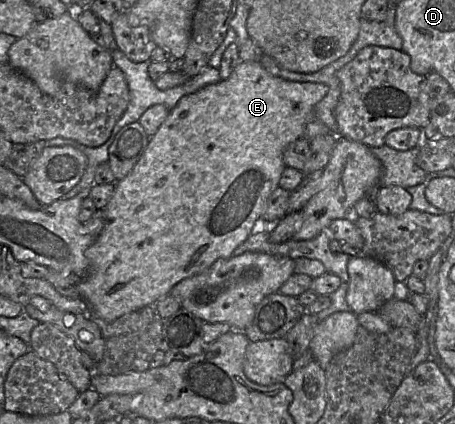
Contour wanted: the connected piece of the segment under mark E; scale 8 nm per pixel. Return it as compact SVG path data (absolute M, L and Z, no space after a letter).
M240 61L227 79L183 96L157 132L150 137L147 148L133 169L122 180L116 181L114 195L103 209L105 226L96 241L84 252L91 267L78 290L92 311L103 320L112 322L143 307L154 306L159 299L169 295L181 280L203 273L218 259L231 257L236 247L259 227L267 200L279 186L279 180L286 168L283 161L284 150L290 143L303 137L306 124L315 117L315 105L327 92L328 87L325 84L285 80L271 75L260 61Z

